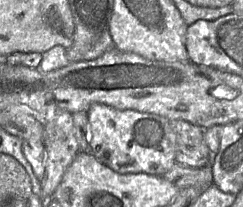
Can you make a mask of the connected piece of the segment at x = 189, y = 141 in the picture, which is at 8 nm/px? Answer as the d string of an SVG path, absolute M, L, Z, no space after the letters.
M170 120L176 135L176 164L190 168L210 165L213 154L204 140L204 130L183 120Z

